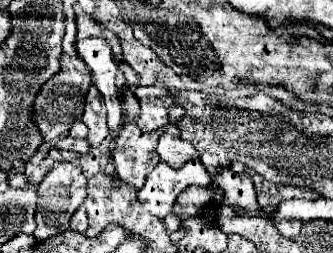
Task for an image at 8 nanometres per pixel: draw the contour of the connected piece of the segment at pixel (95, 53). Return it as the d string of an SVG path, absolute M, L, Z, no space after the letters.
M82 39L76 43L78 55L84 59L84 63L92 71L92 79L98 87L98 91L104 95L104 105L108 109L108 127L110 131L116 131L122 127L122 109L118 101L118 89L116 89L116 71L118 65L112 59L110 45L104 39Z

